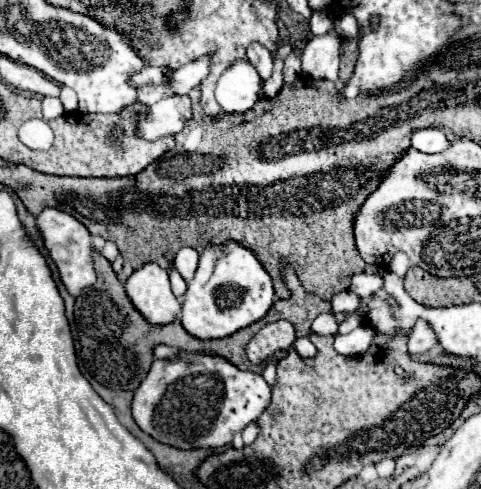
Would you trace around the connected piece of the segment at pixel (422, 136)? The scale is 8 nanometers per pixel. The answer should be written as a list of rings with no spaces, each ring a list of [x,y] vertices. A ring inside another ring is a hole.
[[[438,128],[416,130],[412,134],[412,148],[420,150],[424,154],[436,154],[436,152],[442,152],[444,148],[448,148],[448,138]]]

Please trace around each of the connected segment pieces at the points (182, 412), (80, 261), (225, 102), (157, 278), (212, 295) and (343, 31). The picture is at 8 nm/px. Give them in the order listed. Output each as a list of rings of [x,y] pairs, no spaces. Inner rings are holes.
[[[180,350],[176,360],[154,360],[148,376],[142,380],[134,394],[132,416],[136,424],[154,440],[176,448],[222,448],[228,446],[236,432],[246,428],[270,404],[270,388],[266,380],[252,371],[236,368],[230,360],[212,352],[196,352],[196,360],[190,360]]]
[[[44,208],[38,218],[36,218],[36,228],[44,240],[44,248],[48,250],[50,258],[54,260],[60,280],[66,286],[66,290],[76,298],[80,296],[82,288],[92,286],[96,282],[96,274],[94,274],[94,266],[92,266],[92,236],[90,232],[84,228],[84,224],[80,224],[74,216],[68,216],[66,212],[60,212],[56,208]]]
[[[236,62],[232,68],[220,76],[215,98],[224,112],[246,112],[254,107],[259,100],[263,81],[258,76],[256,68],[248,62]]]
[[[154,262],[144,264],[126,280],[126,294],[150,324],[170,324],[180,314],[180,304],[172,294],[168,274]]]
[[[230,242],[228,246],[222,248],[222,254],[224,256],[218,260],[216,270],[208,280],[208,284],[204,284],[198,292],[188,294],[188,298],[182,302],[180,322],[186,332],[190,332],[200,340],[216,340],[232,336],[234,332],[264,318],[270,306],[274,304],[272,280],[252,252],[248,252],[236,242]]]
[[[344,14],[342,17],[336,17],[334,19],[334,28],[336,32],[348,40],[356,37],[356,31],[358,30],[358,24],[352,14]]]

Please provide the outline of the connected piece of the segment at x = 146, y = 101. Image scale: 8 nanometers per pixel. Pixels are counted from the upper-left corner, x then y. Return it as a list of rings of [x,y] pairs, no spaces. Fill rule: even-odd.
[[[160,84],[160,86],[142,86],[138,90],[138,100],[140,106],[152,106],[154,102],[158,102],[160,98],[164,98],[168,94],[168,84]]]

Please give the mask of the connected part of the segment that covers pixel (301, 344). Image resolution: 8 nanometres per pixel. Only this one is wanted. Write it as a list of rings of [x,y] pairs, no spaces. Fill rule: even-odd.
[[[298,338],[298,340],[294,342],[294,346],[296,346],[298,354],[304,356],[304,358],[312,358],[312,356],[316,354],[316,346],[314,346],[308,338]]]

